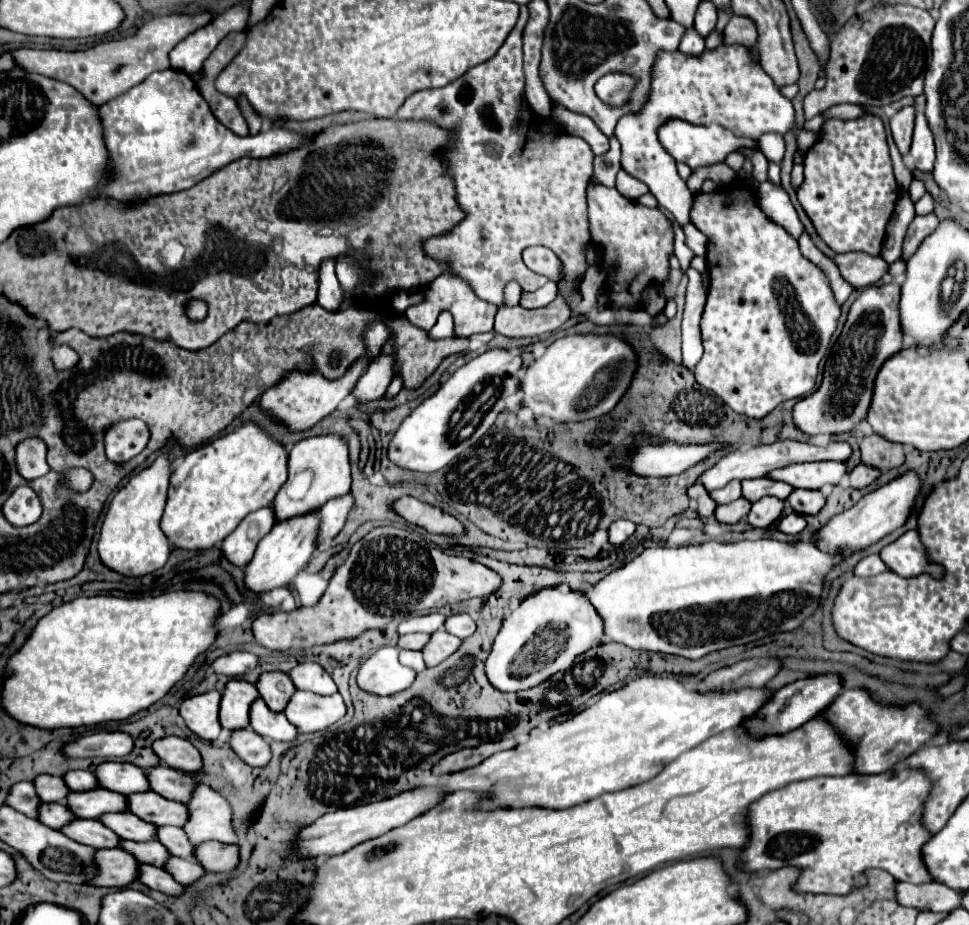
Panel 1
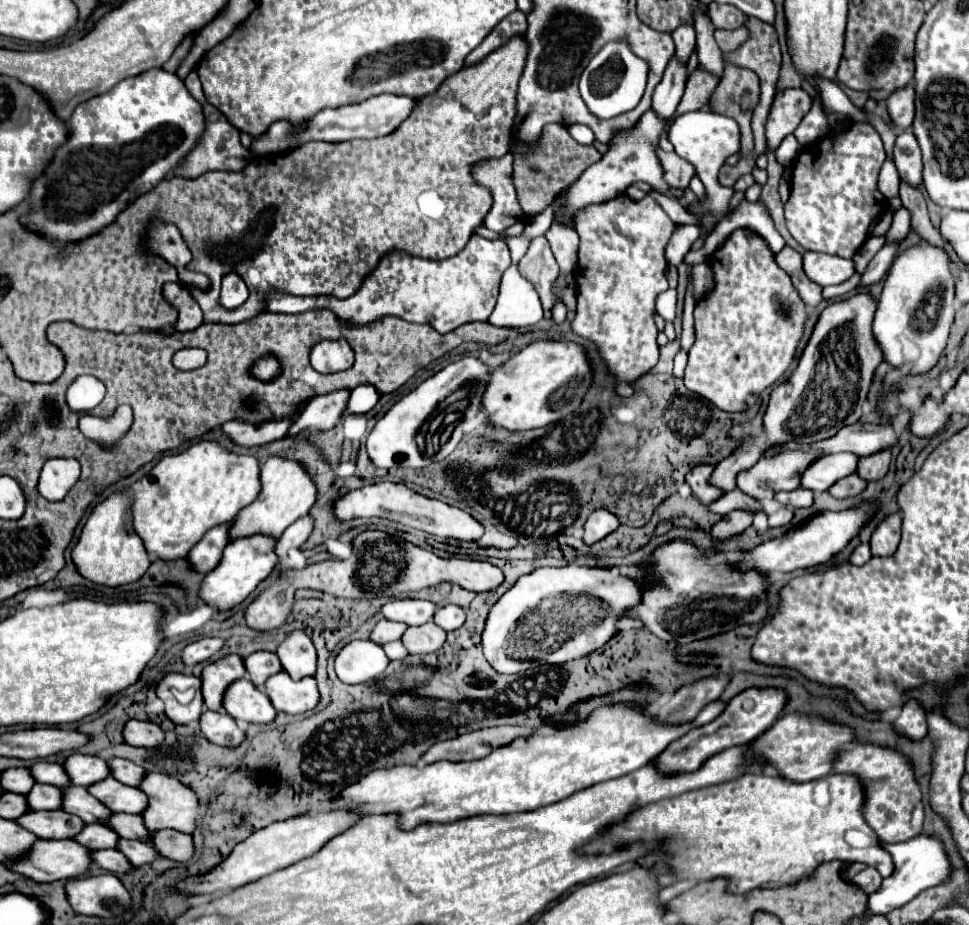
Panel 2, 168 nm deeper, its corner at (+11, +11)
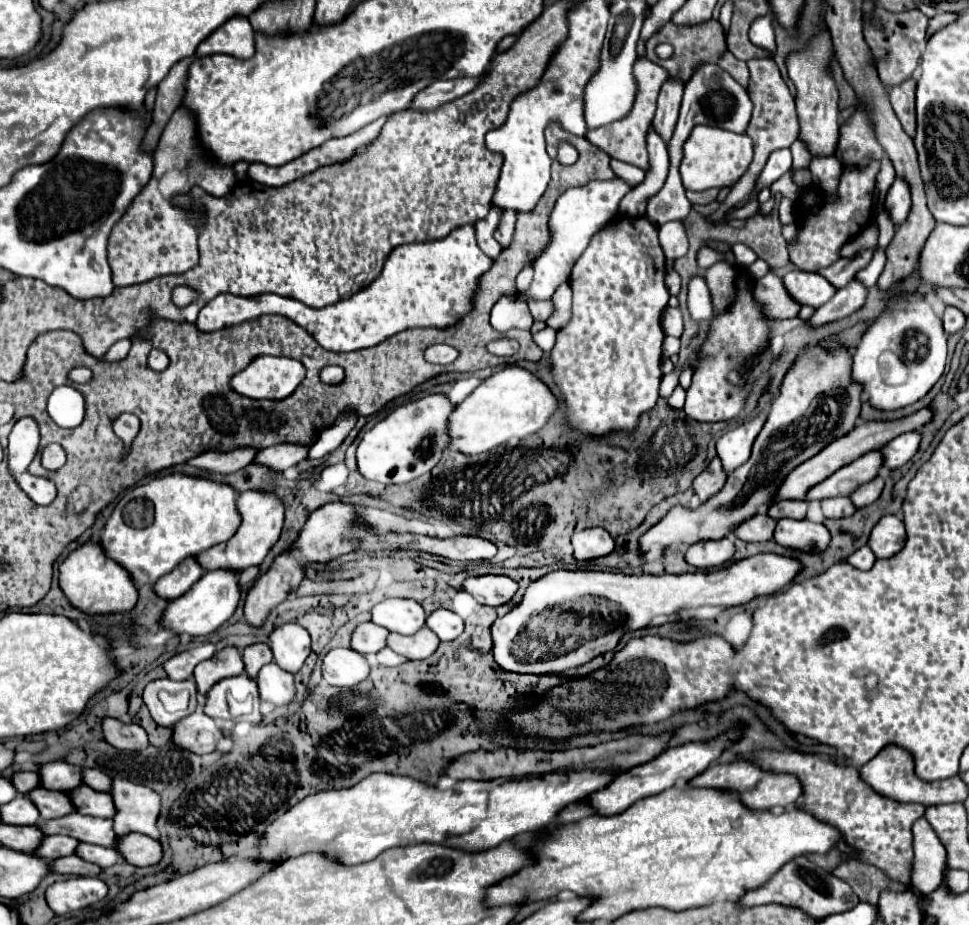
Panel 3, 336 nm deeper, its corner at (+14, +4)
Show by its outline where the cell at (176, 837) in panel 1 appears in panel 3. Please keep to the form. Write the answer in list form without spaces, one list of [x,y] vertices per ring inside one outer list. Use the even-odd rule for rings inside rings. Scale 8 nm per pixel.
[[[72,812],[70,816],[62,816],[58,820],[40,820],[38,828],[44,834],[66,834],[80,842],[102,844],[106,848],[114,848],[118,840],[112,830],[112,820],[82,816],[80,812]]]

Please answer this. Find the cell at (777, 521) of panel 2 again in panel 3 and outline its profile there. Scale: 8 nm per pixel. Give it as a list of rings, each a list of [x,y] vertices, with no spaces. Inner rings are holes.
[[[784,518],[778,520],[774,540],[784,548],[822,554],[830,544],[830,532],[824,524],[814,524],[808,518],[804,520]]]

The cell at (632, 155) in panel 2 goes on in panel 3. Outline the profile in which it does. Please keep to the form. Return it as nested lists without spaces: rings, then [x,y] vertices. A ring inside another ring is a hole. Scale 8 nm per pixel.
[[[614,178],[614,180],[602,180],[602,182],[592,180],[582,188],[566,190],[558,198],[558,202],[550,214],[550,232],[552,232],[550,244],[532,266],[534,268],[534,280],[532,280],[530,288],[526,292],[522,292],[526,302],[550,300],[552,294],[556,292],[556,288],[560,284],[568,282],[572,266],[576,264],[578,256],[586,250],[590,238],[602,226],[606,226],[608,220],[612,220],[618,214],[618,204],[626,192],[630,192],[630,188],[620,178]]]

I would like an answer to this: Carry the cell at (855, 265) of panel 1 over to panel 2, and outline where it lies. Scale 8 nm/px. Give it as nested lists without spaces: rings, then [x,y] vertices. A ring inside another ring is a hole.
[[[807,251],[803,255],[803,269],[807,277],[819,283],[821,287],[843,283],[855,273],[853,259],[843,259],[843,257],[833,257],[827,253],[813,253],[813,251]]]

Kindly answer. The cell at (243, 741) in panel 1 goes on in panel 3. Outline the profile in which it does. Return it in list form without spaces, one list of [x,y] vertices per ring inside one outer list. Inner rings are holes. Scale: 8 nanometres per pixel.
[[[200,710],[186,716],[186,720],[178,720],[178,724],[172,728],[172,744],[194,754],[212,752],[220,738],[222,732],[216,728],[214,720]]]

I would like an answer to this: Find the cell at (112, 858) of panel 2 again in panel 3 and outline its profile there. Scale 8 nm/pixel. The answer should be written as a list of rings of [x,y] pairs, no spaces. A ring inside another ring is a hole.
[[[76,854],[66,856],[62,860],[50,860],[50,868],[56,874],[70,874],[70,876],[98,876],[100,868],[96,864],[80,860]]]

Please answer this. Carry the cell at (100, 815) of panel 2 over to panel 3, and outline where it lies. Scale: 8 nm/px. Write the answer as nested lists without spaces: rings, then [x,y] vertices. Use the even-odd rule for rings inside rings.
[[[34,788],[34,792],[28,794],[32,804],[38,808],[42,820],[50,818],[62,818],[70,812],[74,812],[74,806],[68,798],[66,792],[56,792],[56,790],[46,790],[46,788]]]

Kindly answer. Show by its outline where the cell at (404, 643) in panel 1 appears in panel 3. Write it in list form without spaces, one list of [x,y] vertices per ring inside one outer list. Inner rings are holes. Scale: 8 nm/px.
[[[362,622],[352,632],[350,648],[360,654],[374,654],[386,646],[386,636],[388,636],[386,628],[374,622]]]

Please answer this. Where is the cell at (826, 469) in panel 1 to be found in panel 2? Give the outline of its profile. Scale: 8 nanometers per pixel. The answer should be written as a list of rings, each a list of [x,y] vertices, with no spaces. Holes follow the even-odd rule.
[[[853,453],[823,455],[805,469],[805,475],[801,475],[801,485],[811,491],[827,491],[837,479],[847,477],[857,469],[857,459],[859,457]]]

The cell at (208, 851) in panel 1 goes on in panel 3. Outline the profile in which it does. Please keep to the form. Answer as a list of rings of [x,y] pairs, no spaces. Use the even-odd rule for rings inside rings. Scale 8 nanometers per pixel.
[[[126,834],[120,836],[118,852],[122,852],[124,860],[132,866],[152,866],[162,858],[162,848],[158,840],[144,834]]]

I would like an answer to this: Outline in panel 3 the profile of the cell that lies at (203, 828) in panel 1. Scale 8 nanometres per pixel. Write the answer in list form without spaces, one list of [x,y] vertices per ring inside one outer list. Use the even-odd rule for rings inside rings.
[[[114,778],[110,796],[114,800],[114,832],[124,836],[128,832],[140,832],[150,838],[158,839],[158,812],[160,796],[148,786],[134,784],[130,780]]]

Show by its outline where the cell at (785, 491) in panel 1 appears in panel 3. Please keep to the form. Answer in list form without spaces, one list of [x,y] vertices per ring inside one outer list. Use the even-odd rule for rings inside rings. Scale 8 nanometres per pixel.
[[[922,408],[912,416],[894,420],[894,422],[864,422],[852,428],[852,432],[848,432],[846,436],[840,436],[838,440],[830,442],[822,452],[818,452],[818,456],[806,460],[806,464],[800,464],[796,470],[790,472],[790,476],[786,476],[786,480],[780,484],[778,492],[776,492],[776,500],[804,500],[806,492],[816,486],[818,482],[826,480],[828,476],[832,476],[832,472],[840,470],[842,466],[850,464],[852,460],[864,456],[870,450],[882,450],[890,440],[894,440],[896,436],[904,434],[904,432],[914,432],[914,430],[922,430],[922,426],[926,426],[932,420],[934,412],[932,408]]]

